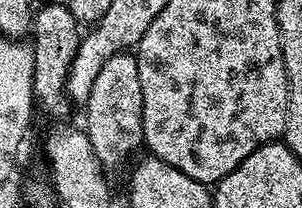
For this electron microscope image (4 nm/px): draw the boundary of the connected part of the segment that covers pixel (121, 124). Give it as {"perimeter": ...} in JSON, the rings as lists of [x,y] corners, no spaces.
{"perimeter":[[[133,52],[115,53],[104,67],[100,67],[100,75],[96,75],[96,83],[92,83],[92,95],[88,95],[84,112],[84,132],[92,143],[96,159],[107,170],[124,164],[138,148],[143,148],[144,95],[140,92],[138,58]]]}

